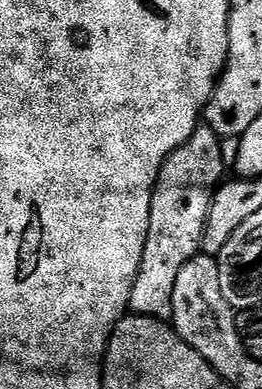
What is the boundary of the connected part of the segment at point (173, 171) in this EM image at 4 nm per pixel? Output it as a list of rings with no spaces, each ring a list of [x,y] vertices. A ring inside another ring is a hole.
[[[200,126],[164,162],[152,194],[148,214],[148,242],[144,242],[144,258],[132,286],[129,311],[163,322],[172,317],[172,290],[176,277],[193,256],[202,252],[202,239],[208,222],[208,210],[214,201],[214,190],[223,183],[228,165],[221,153],[223,137]]]

